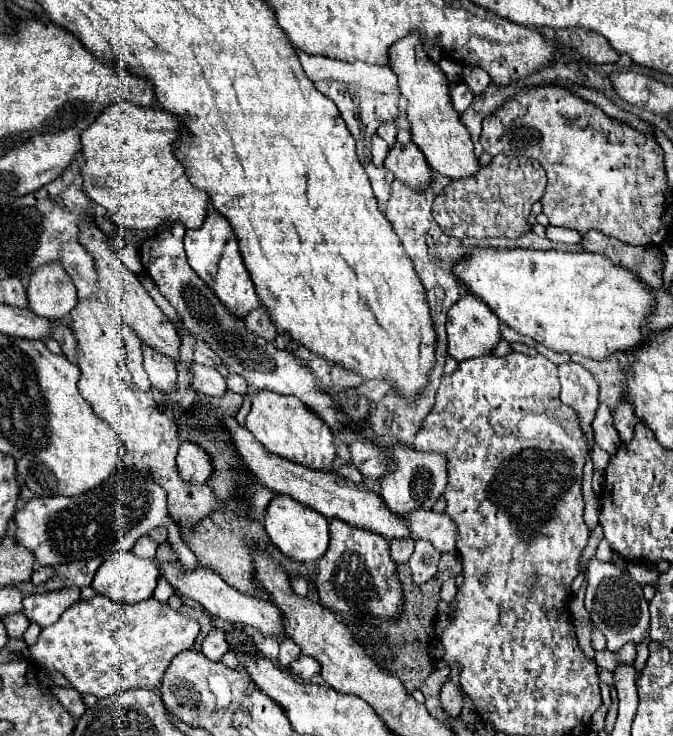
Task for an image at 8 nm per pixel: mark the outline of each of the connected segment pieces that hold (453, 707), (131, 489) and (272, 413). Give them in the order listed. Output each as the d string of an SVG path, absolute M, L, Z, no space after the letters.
M446 679L446 683L442 685L440 699L442 699L442 707L444 707L446 713L450 713L452 717L458 717L458 715L460 715L460 711L462 711L462 703L464 703L464 697L462 697L460 689L452 683L452 679Z
M124 453L124 459L118 467L118 471L114 473L114 477L110 477L110 481L106 481L106 485L102 485L102 489L94 489L90 493L78 495L78 497L36 497L32 501L28 501L20 511L16 511L14 515L16 521L16 545L32 551L36 555L38 565L46 567L58 567L64 563L74 563L74 561L90 561L94 559L100 551L130 551L134 547L134 543L146 535L148 531L152 531L154 527L168 527L170 517L166 513L166 493L162 493L162 489L158 489L158 485L154 485L148 477L142 477L142 473L134 471L134 467L130 467L130 453Z
M266 389L260 391L256 397L252 397L252 409L246 417L246 427L268 451L316 471L332 471L332 461L336 457L334 435L330 427L296 397Z

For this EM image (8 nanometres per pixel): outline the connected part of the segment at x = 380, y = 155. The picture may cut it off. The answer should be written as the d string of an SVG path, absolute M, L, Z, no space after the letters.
M374 137L374 147L372 147L372 163L376 167L382 167L386 157L388 157L388 143L382 137Z

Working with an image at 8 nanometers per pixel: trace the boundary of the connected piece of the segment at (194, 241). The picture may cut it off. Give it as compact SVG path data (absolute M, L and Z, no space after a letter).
M210 211L208 217L204 219L200 229L188 229L186 231L186 255L190 267L198 273L198 277L214 291L214 295L220 299L222 305L234 315L234 317L246 317L250 311L260 307L260 301L254 293L252 279L242 263L242 255L238 251L238 241L236 235L226 221L216 211Z

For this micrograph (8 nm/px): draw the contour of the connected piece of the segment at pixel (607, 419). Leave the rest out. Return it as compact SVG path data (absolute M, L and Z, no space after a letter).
M600 405L592 423L596 445L600 445L606 453L614 455L622 444L618 432L613 425L613 417L606 405Z

